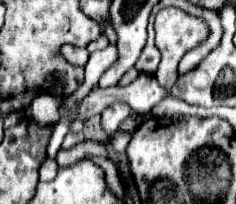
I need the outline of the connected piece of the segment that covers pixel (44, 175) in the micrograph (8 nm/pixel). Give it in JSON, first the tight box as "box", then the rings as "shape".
{"box":[39,160,57,182],"shape":[[[45,160],[45,164],[41,166],[41,170],[39,170],[39,180],[41,182],[49,182],[49,180],[53,180],[57,176],[57,162],[53,162],[53,160]]]}

